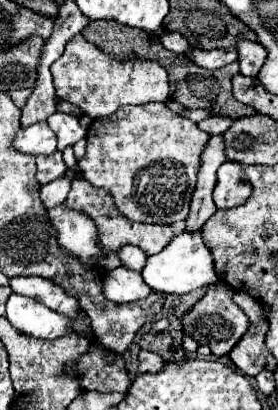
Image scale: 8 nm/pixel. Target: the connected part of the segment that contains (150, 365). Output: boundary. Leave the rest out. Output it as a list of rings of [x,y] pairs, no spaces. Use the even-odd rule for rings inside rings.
[[[141,350],[139,352],[139,366],[137,366],[137,376],[139,374],[155,374],[159,370],[163,370],[165,366],[165,360],[159,356],[159,354],[153,354],[153,352],[147,352],[147,350]]]

